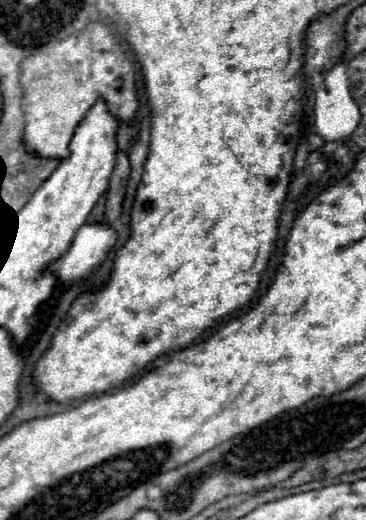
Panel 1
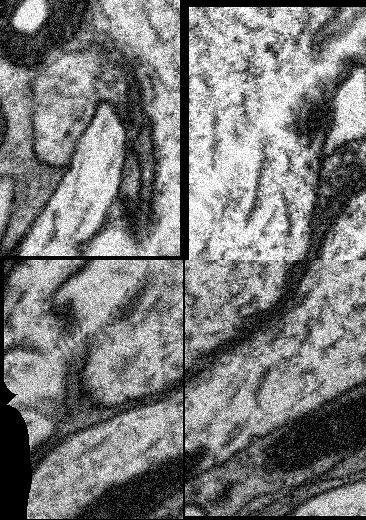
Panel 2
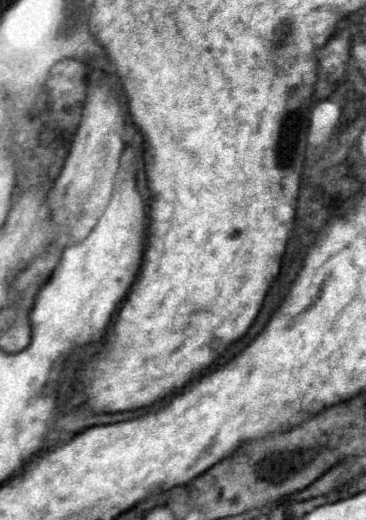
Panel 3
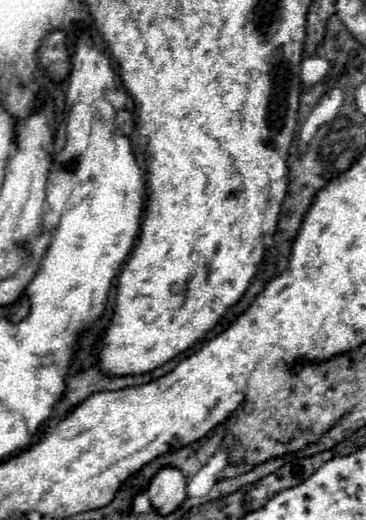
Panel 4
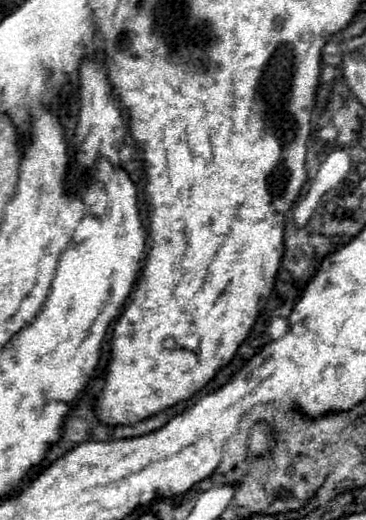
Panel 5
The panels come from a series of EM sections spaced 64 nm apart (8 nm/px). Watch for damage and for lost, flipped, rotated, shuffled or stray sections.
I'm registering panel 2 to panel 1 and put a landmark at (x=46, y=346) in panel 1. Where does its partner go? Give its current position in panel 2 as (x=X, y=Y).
(x=76, y=355)

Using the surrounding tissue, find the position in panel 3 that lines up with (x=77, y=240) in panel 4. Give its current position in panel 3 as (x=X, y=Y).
(x=80, y=273)

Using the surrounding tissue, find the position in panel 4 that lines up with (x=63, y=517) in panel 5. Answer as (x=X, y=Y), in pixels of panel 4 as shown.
(x=83, y=468)

